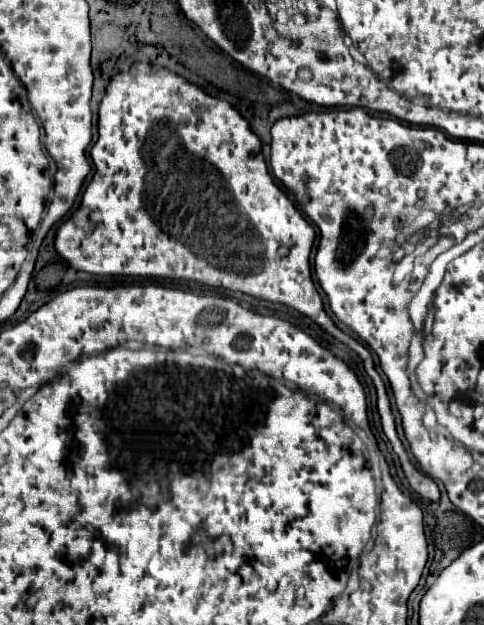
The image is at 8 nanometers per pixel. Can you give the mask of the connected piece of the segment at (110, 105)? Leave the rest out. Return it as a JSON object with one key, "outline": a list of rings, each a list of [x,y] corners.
{"outline":[[[134,62],[126,72],[118,72],[110,78],[104,92],[104,102],[100,102],[98,132],[100,138],[90,150],[96,174],[82,194],[82,204],[56,230],[54,248],[58,256],[62,256],[74,270],[96,276],[192,281],[286,304],[312,318],[324,332],[352,348],[362,358],[364,370],[372,378],[378,392],[382,430],[400,458],[410,488],[422,498],[438,502],[440,490],[436,482],[412,466],[396,434],[388,394],[380,374],[374,370],[370,352],[358,340],[344,334],[324,312],[322,298],[316,292],[310,272],[310,250],[316,238],[314,228],[304,220],[288,194],[282,192],[270,176],[264,164],[262,142],[258,134],[252,132],[250,122],[230,102],[206,94],[204,88],[188,82],[186,78],[150,62]]]}

